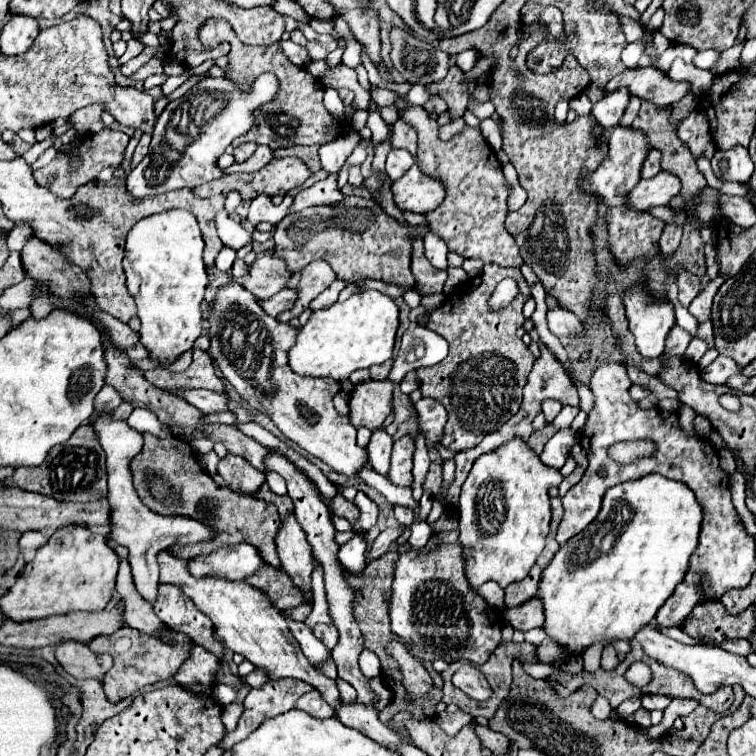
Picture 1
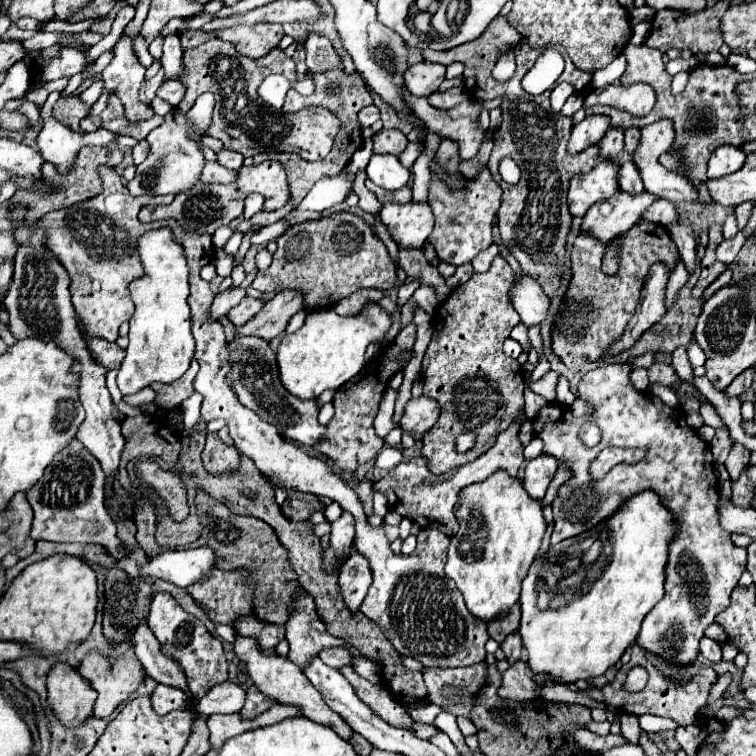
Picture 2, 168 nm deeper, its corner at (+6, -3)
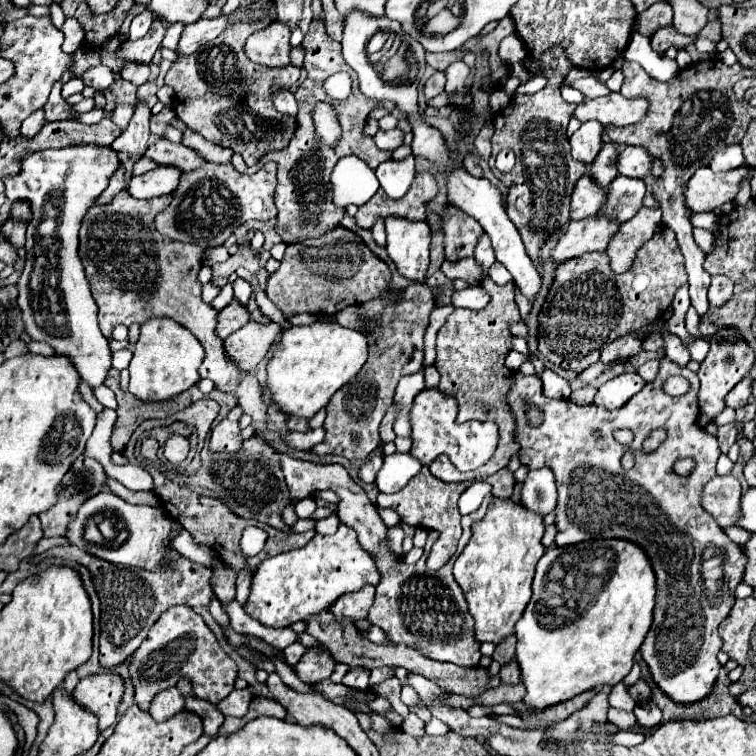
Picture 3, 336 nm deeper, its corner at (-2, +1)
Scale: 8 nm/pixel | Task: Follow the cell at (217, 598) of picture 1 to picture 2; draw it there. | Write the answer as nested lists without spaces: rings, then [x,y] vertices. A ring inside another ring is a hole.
[[[236,635],[234,637],[234,653],[238,659],[242,659],[246,663],[246,673],[250,677],[250,681],[268,697],[276,699],[278,703],[286,703],[286,705],[298,705],[304,713],[304,717],[312,719],[314,723],[320,723],[320,725],[328,725],[332,727],[342,739],[350,739],[352,735],[352,729],[348,727],[348,723],[332,709],[328,709],[326,701],[322,701],[320,693],[314,689],[314,685],[304,677],[304,671],[292,663],[288,657],[282,657],[278,653],[274,655],[266,655],[264,649],[260,647],[260,643],[254,639],[254,637],[242,637],[242,635]]]

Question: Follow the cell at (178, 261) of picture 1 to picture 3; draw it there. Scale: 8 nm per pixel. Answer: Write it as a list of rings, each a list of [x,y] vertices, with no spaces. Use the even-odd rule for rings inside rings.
[[[150,319],[140,327],[140,339],[134,345],[134,357],[130,361],[130,393],[144,401],[168,401],[200,381],[198,367],[202,363],[204,349],[198,339],[174,319]]]

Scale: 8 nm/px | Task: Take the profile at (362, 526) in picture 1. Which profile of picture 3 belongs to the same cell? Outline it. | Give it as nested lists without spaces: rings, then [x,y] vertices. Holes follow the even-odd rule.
[[[340,523],[334,535],[316,533],[304,547],[264,559],[252,575],[244,611],[260,625],[280,629],[306,621],[310,615],[332,607],[344,593],[354,593],[364,585],[376,587],[378,583],[380,571],[376,561],[372,561],[372,555],[360,547],[356,531]]]

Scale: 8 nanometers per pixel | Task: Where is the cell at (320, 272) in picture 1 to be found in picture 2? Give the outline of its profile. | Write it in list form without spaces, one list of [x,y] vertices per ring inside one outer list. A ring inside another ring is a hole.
[[[282,289],[270,301],[266,301],[264,309],[252,321],[238,331],[242,335],[258,335],[266,341],[272,341],[286,329],[290,317],[300,309],[304,309],[304,293],[298,289]]]

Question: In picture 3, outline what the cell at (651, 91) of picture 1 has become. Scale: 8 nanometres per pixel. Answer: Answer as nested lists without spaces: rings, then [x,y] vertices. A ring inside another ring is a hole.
[[[610,93],[608,97],[598,99],[584,99],[574,109],[574,117],[580,123],[586,123],[590,119],[596,119],[606,129],[608,125],[614,127],[626,127],[632,123],[638,123],[648,111],[648,101],[642,97],[626,99],[620,93]]]

